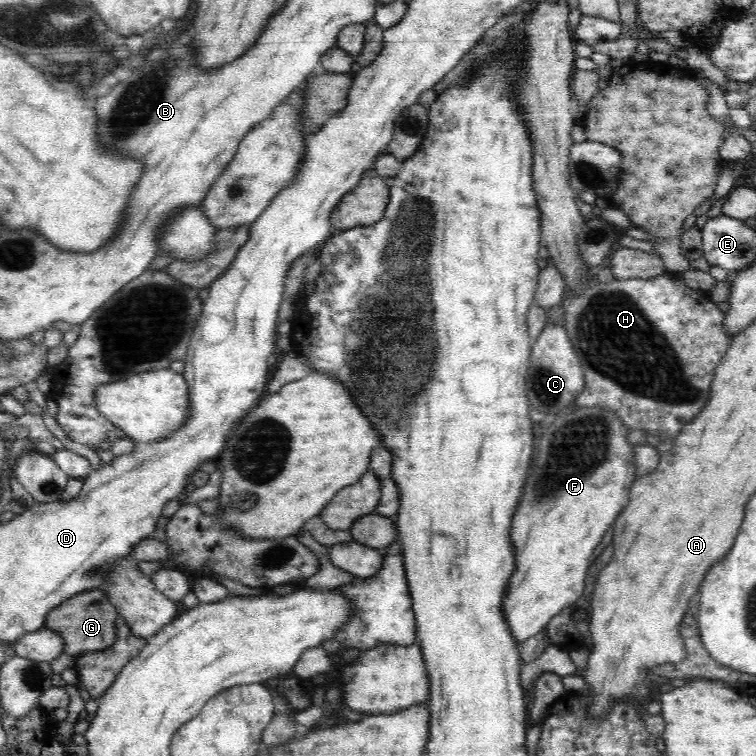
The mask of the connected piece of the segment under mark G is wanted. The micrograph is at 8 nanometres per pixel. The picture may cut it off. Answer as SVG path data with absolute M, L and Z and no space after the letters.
M87 589L68 597L68 600L54 607L45 618L44 627L59 632L66 644L64 652L77 658L84 653L109 647L116 640L116 618L118 617L119 612L108 600L103 589Z

